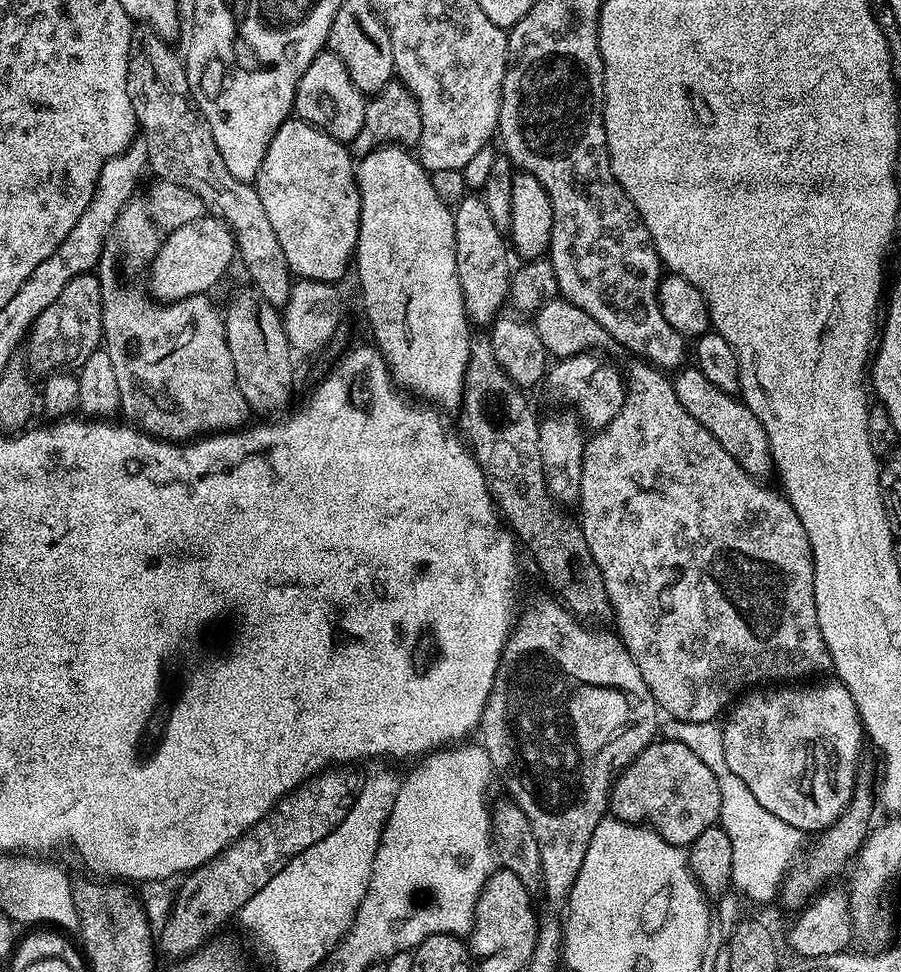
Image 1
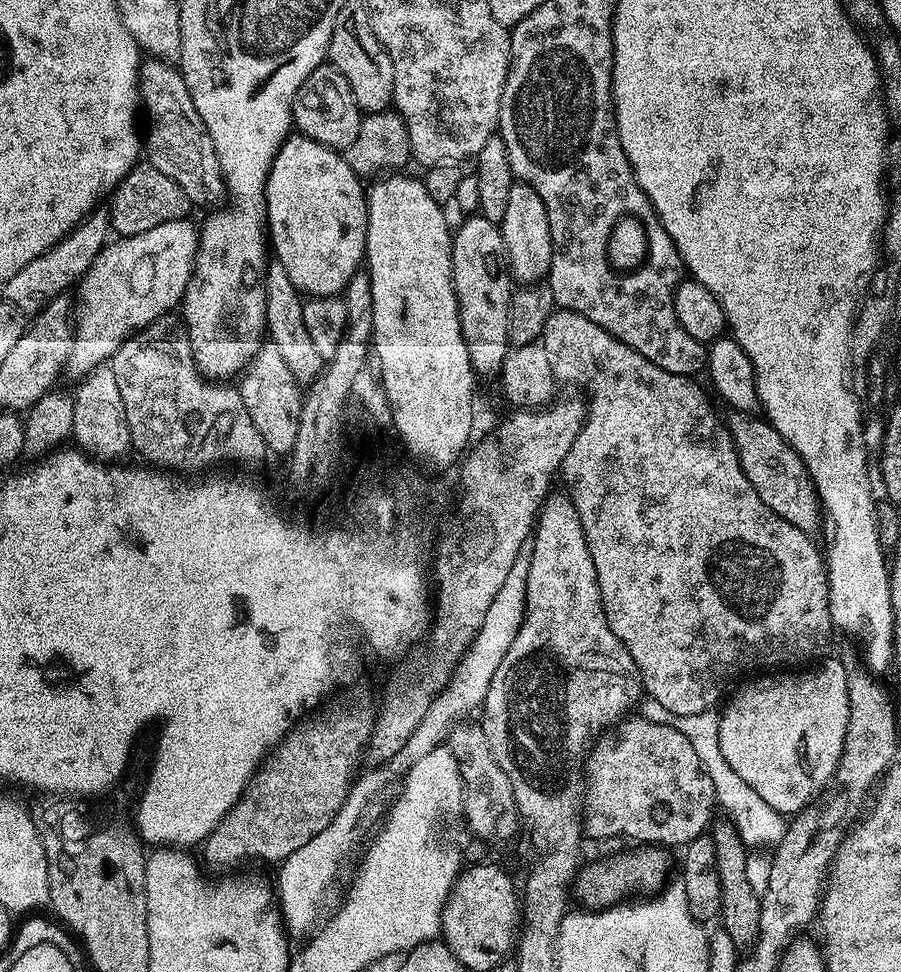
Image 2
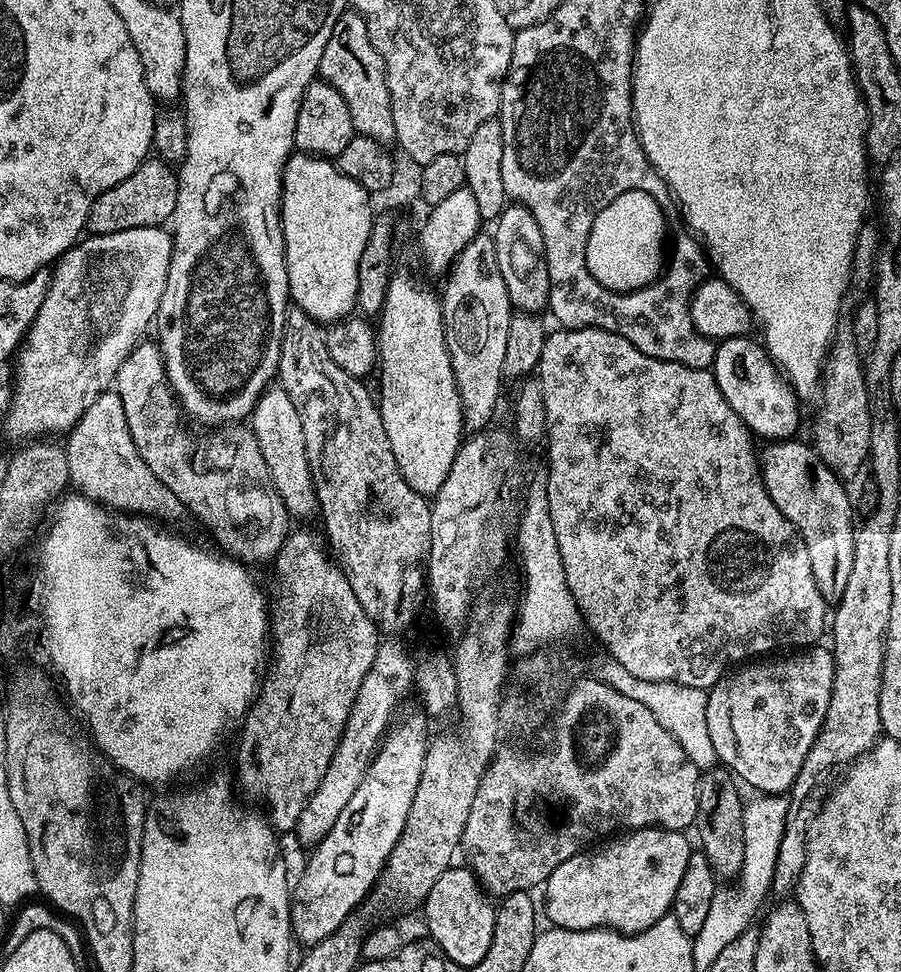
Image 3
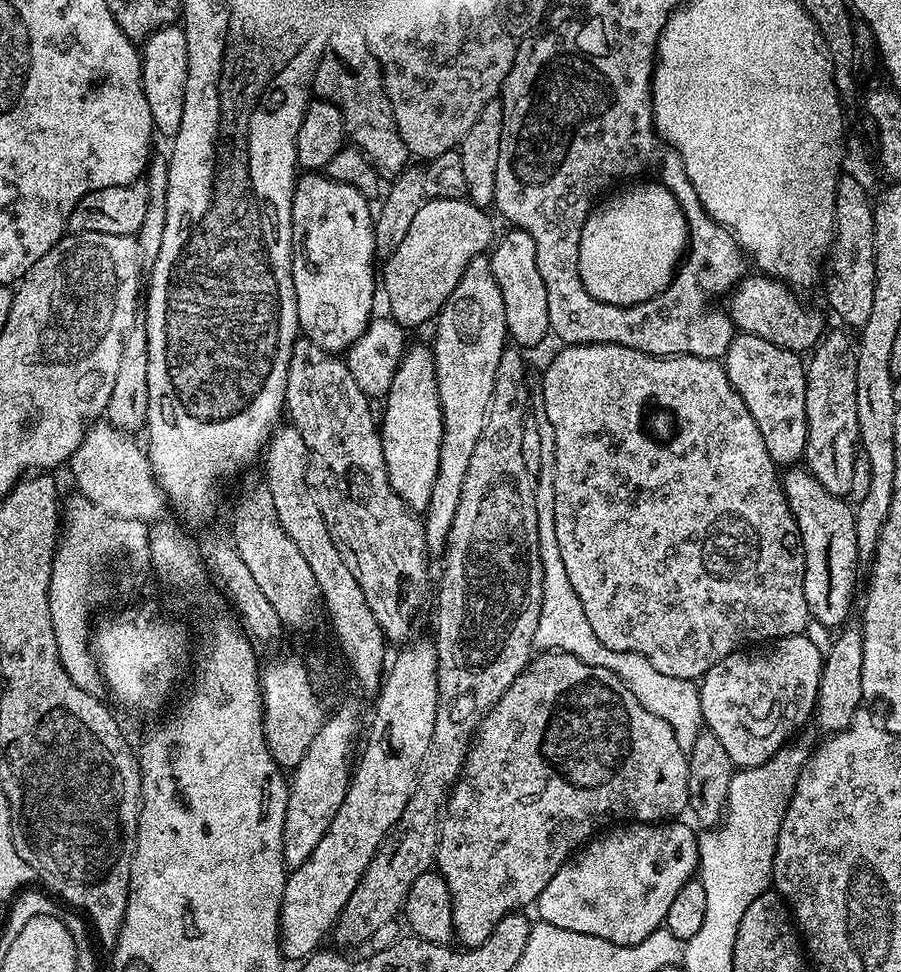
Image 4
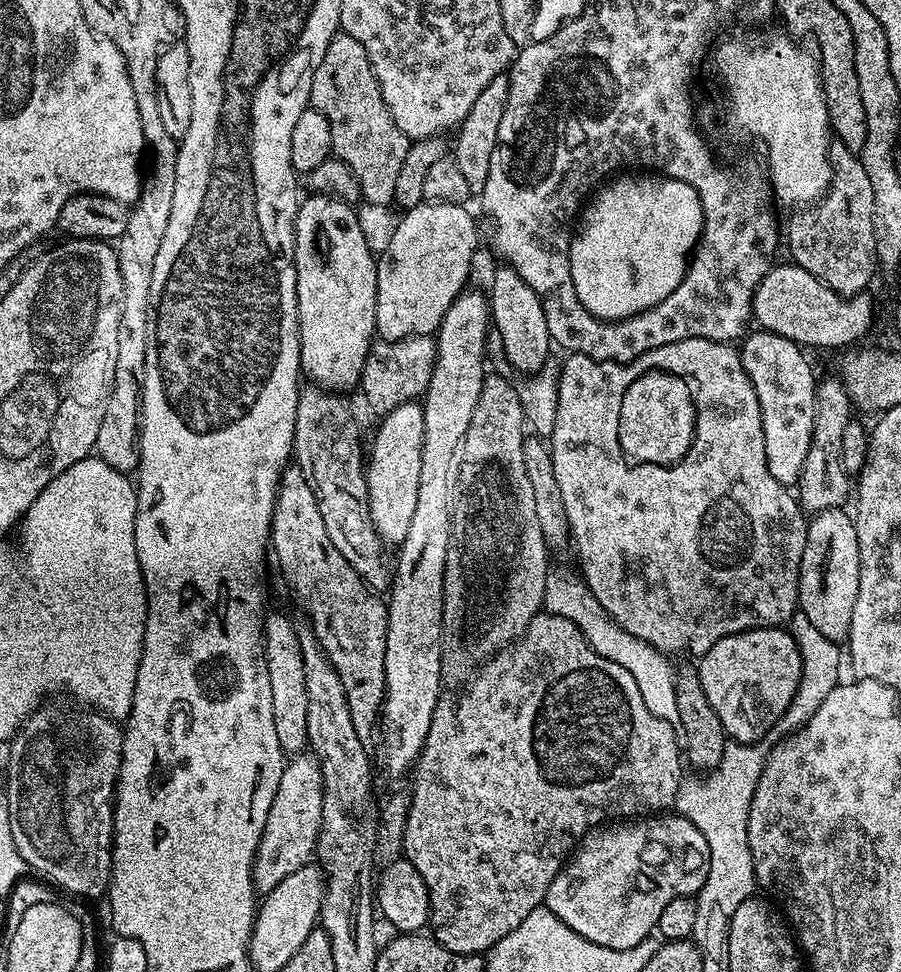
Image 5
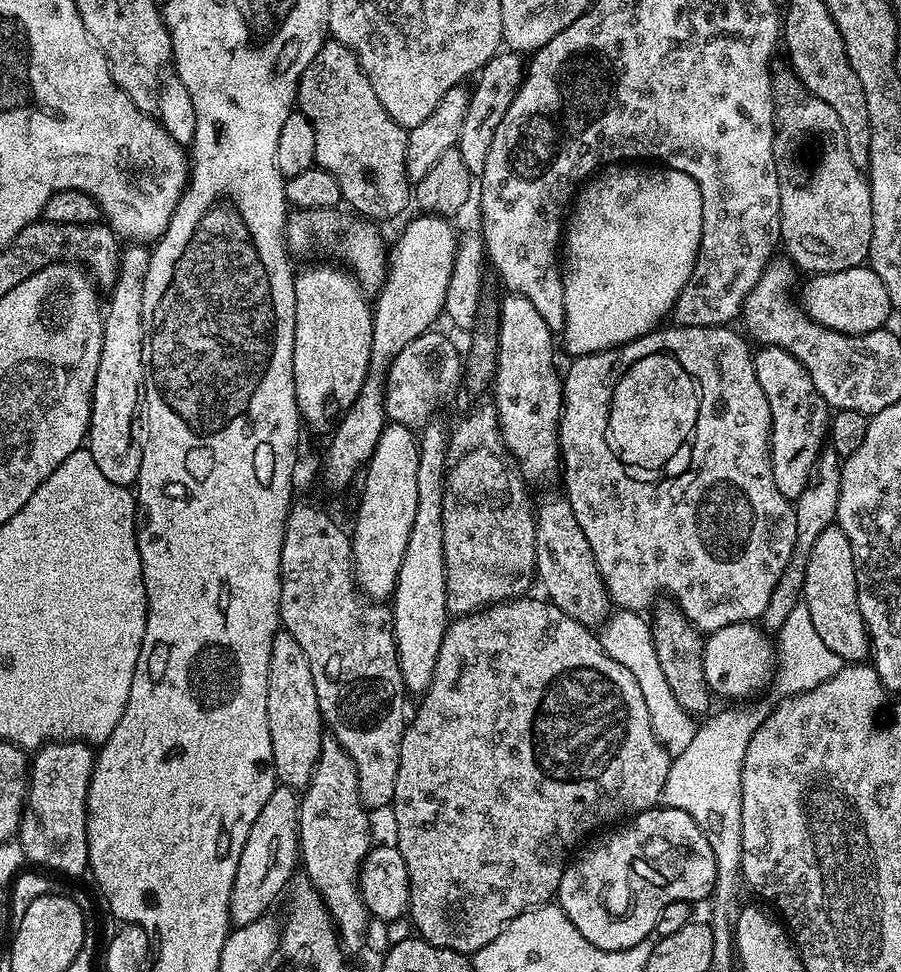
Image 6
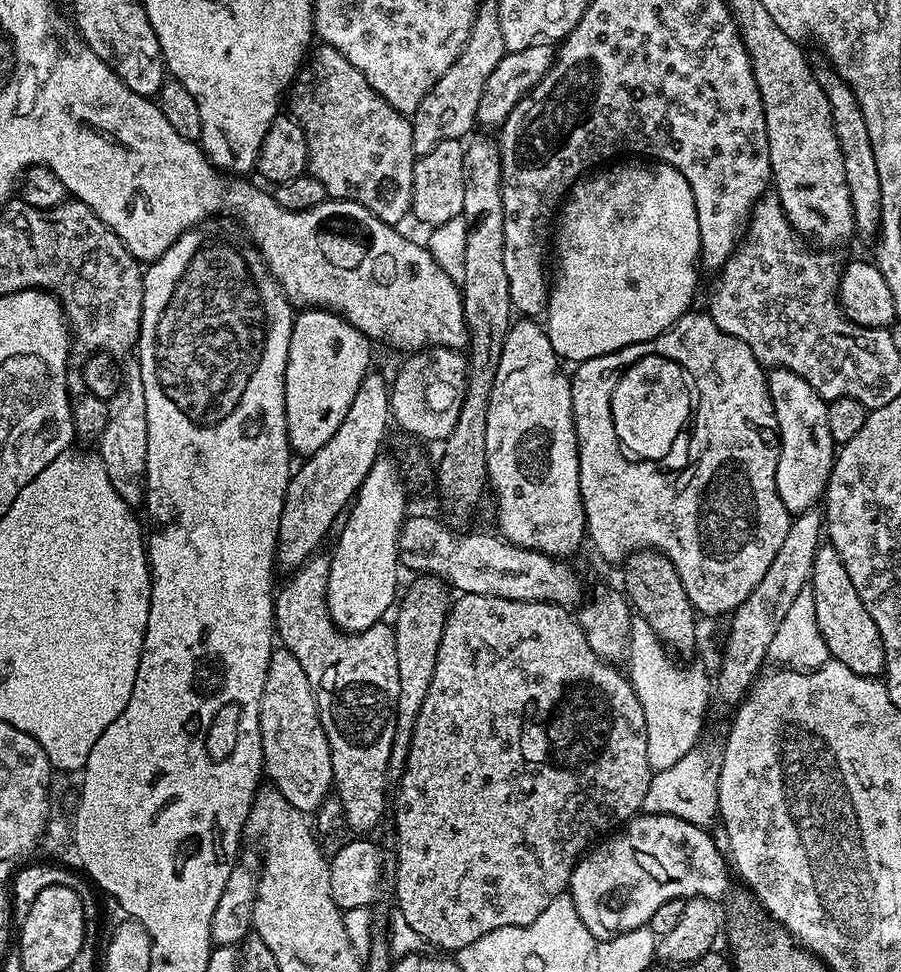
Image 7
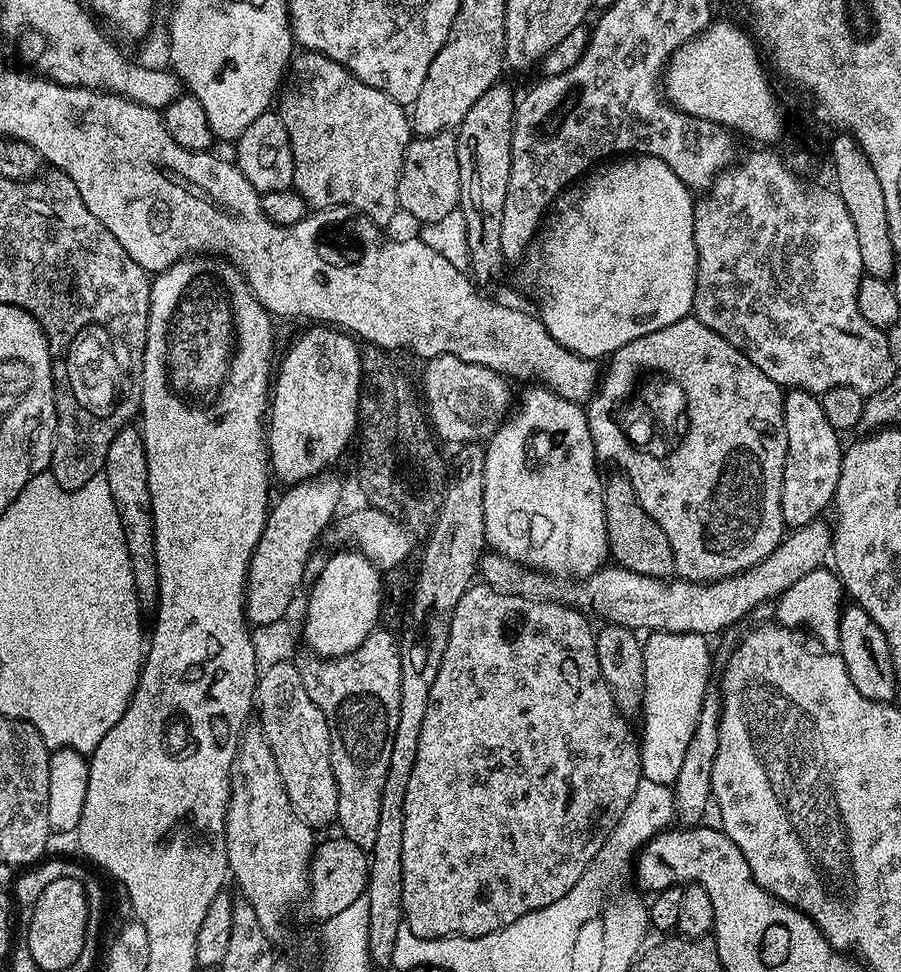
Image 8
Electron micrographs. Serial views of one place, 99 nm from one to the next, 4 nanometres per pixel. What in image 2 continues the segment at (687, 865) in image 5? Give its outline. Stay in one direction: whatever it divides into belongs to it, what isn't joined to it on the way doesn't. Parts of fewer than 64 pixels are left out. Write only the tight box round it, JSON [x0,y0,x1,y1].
[574,846,669,910]

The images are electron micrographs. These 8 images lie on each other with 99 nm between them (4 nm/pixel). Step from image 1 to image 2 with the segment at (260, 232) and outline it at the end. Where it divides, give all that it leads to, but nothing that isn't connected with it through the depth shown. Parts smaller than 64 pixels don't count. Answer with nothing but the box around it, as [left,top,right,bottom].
[138,59,325,386]

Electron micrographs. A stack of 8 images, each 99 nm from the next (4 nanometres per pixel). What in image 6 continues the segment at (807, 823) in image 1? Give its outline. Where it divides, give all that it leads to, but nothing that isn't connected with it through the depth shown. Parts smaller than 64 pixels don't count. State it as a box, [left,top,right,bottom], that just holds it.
[702,623,777,702]

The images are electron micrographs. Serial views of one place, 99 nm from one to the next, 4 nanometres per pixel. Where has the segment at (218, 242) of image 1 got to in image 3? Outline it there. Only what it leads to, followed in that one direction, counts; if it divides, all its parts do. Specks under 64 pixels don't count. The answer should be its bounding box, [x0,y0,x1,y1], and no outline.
[2,227,172,442]

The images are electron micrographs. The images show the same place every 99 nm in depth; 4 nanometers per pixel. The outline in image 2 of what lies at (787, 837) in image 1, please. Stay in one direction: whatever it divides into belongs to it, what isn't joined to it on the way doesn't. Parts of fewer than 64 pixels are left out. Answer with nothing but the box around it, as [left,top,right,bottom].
[638,698,786,850]

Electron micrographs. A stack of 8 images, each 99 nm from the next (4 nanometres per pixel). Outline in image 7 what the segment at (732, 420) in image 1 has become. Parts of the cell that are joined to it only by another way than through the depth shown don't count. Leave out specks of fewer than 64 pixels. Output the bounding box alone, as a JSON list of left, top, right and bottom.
[810,546,884,677]

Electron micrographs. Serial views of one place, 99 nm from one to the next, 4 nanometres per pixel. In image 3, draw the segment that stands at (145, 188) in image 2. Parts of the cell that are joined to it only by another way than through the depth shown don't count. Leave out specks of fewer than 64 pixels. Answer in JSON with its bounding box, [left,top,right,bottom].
[87,158,178,236]

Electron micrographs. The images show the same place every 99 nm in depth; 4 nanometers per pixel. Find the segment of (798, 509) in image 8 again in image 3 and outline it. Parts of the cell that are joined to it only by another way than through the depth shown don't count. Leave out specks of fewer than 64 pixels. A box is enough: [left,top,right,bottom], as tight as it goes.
[710,335,801,442]

